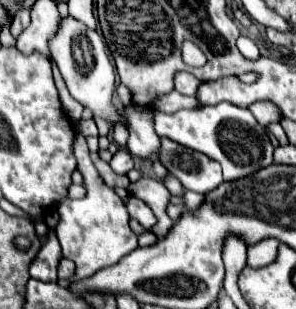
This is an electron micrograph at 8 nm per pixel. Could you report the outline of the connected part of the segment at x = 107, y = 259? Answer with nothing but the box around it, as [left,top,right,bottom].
[55,134,137,280]

